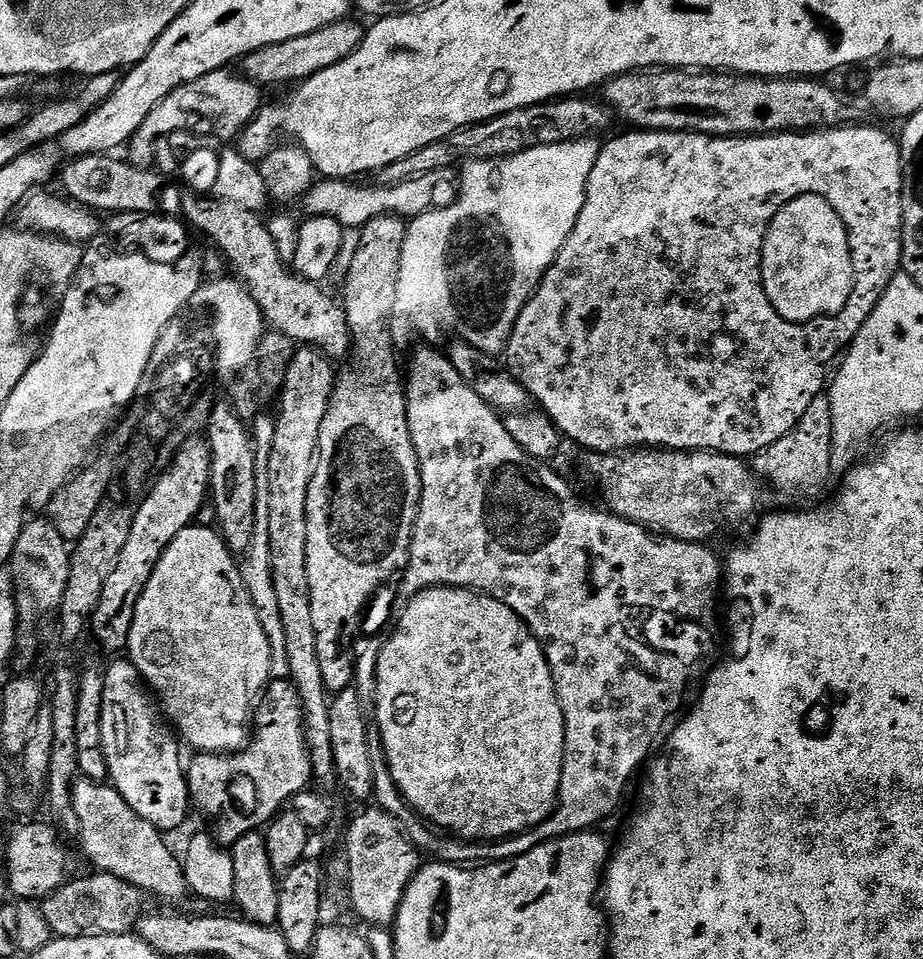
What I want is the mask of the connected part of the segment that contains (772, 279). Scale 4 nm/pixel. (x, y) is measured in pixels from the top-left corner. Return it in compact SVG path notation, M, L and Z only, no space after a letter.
M800 195L787 203L771 220L763 242L763 286L768 301L787 321L803 324L819 316L840 313L853 292L855 277L848 231L841 216L824 196Z

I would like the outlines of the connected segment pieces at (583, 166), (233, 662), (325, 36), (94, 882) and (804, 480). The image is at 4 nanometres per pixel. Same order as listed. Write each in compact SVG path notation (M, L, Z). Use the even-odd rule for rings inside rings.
M579 138L567 140L561 144L546 144L531 148L525 152L516 152L513 156L499 156L496 160L469 160L463 165L460 172L460 197L445 208L432 208L426 214L411 217L407 221L406 242L402 250L402 266L398 274L398 298L396 299L395 323L404 332L421 332L424 336L436 340L443 330L444 324L448 328L456 328L459 324L472 324L462 332L463 339L469 344L476 345L484 352L500 354L508 347L508 339L516 319L521 310L526 306L530 297L536 295L542 278L550 270L550 266L558 258L566 238L574 230L578 222L578 214L582 214L582 206L586 198L586 182L590 178L590 170L594 170L594 162L598 162L598 154L602 147L601 141L596 138Z
M193 526L182 530L182 534L178 534L178 538L174 538L174 542L170 542L170 546L162 554L158 566L154 566L154 574L150 574L150 582L146 582L146 590L142 590L142 598L138 598L138 610L134 610L134 626L130 626L130 638L126 652L132 664L144 677L149 689L158 693L158 700L162 708L162 703L164 703L165 709L163 708L163 711L166 716L166 711L168 711L169 718L173 720L171 723L174 725L175 731L182 737L185 745L193 744L197 753L239 752L252 739L254 717L258 711L258 705L273 679L272 651L270 650L270 642L266 638L266 630L262 630L258 610L244 585L241 565L234 553L225 546L224 537L215 527L199 528L199 526Z
M345 18L330 26L322 26L322 30L314 30L314 34L302 34L302 38L290 38L290 42L278 42L274 46L259 48L244 57L243 75L261 86L267 84L292 86L301 80L309 80L322 70L330 70L330 66L338 66L342 58L348 58L354 50L358 50L366 31L365 25L362 26L352 19Z
M99 870L81 880L69 879L61 888L43 901L46 922L50 922L53 937L94 938L95 936L126 936L135 929L136 921L145 911L145 893L130 882L109 872Z
M827 393L810 402L794 430L774 442L774 445L751 457L753 471L763 481L772 482L784 490L818 490L824 487L832 471L833 414Z

